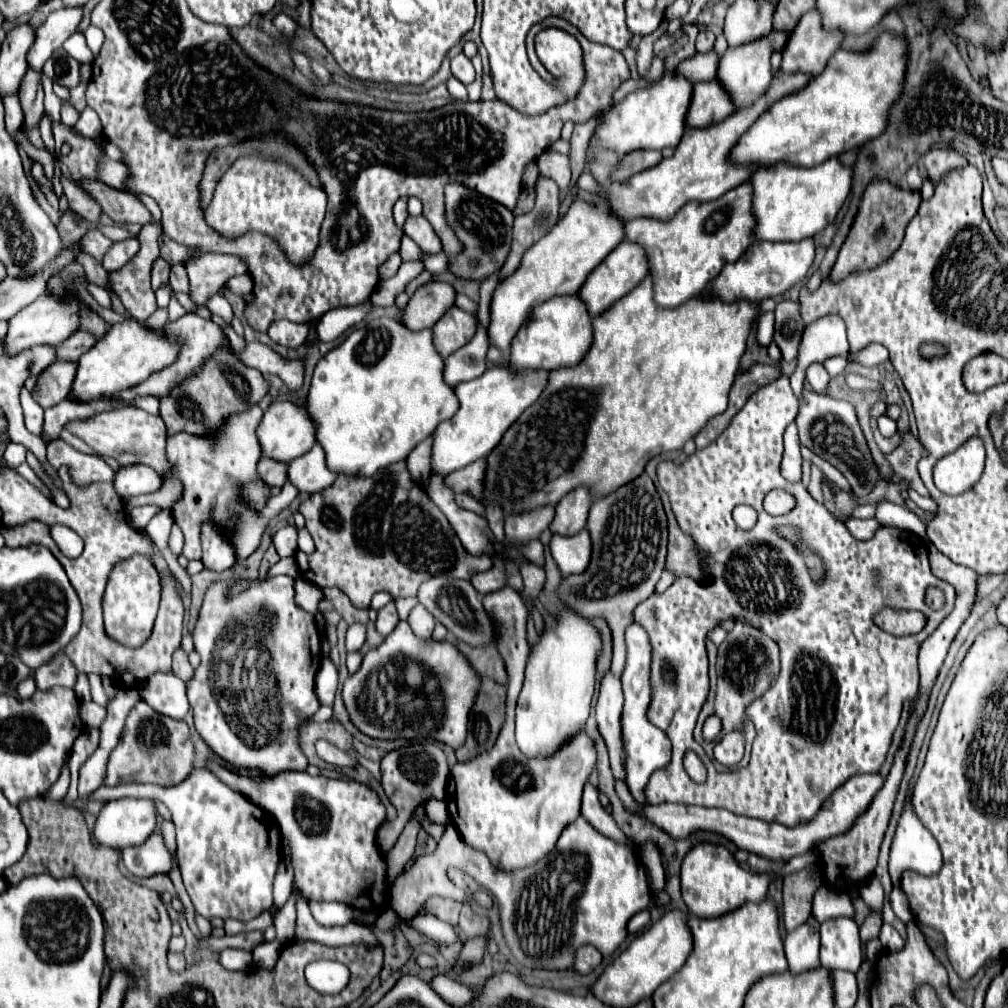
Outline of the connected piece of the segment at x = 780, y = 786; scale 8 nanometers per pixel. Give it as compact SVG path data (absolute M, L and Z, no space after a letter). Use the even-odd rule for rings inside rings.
M780 376L776 382L772 382L772 384L764 386L764 388L760 388L754 396L750 396L750 400L744 404L744 408L732 418L730 426L728 426L728 428L726 428L708 448L696 450L686 462L682 462L682 464L678 464L678 466L676 466L674 462L660 462L658 468L656 468L658 482L660 482L662 490L668 494L668 498L670 498L670 504L672 504L672 510L674 510L674 514L676 514L676 520L678 520L680 528L682 528L688 536L692 536L692 540L698 544L698 548L700 548L700 552L702 552L702 558L708 562L708 578L706 578L706 582L696 582L696 580L688 578L688 576L678 576L678 578L674 580L674 584L672 584L666 592L656 594L656 596L650 596L650 598L644 600L642 604L638 604L638 606L636 606L636 612L634 612L634 620L648 632L650 642L652 642L652 690L654 690L654 692L652 692L652 704L650 704L648 718L650 718L652 724L656 724L658 728L662 728L662 730L666 732L666 736L672 740L672 760L670 760L670 764L664 766L664 768L660 768L660 770L656 770L656 772L650 776L650 782L648 782L648 788L646 788L646 798L648 798L650 804L674 802L674 804L694 804L694 806L706 806L706 808L728 808L730 812L736 812L736 814L740 814L740 816L760 818L760 820L766 820L766 822L778 822L778 824L786 824L786 826L796 826L798 822L808 822L808 820L812 820L812 818L816 816L816 812L820 810L822 802L824 802L838 786L842 786L850 776L856 776L856 774L874 774L874 772L880 770L880 766L882 766L882 762L884 762L884 758L886 758L886 752L888 752L888 748L890 748L892 734L894 734L894 730L896 730L896 726L898 726L898 720L900 720L902 702L908 700L908 698L912 698L912 696L918 692L918 684L916 684L916 680L918 680L918 662L916 662L916 660L918 660L918 648L920 648L920 644L938 628L938 624L940 624L940 622L952 612L952 608L954 608L956 592L954 592L954 588L952 588L950 584L938 580L938 578L930 572L928 556L926 556L926 542L924 542L922 538L918 538L916 534L912 534L912 540L900 540L900 536L904 536L904 530L894 528L894 526L880 526L880 528L876 530L876 534L874 534L870 540L856 540L856 538L848 532L846 524L840 522L840 520L836 520L836 518L826 510L824 504L816 502L816 500L808 494L808 490L806 490L802 484L790 484L790 482L786 482L786 480L782 478L782 474L780 474L780 460L782 460L782 452L784 452L784 448L782 448L782 436L784 436L786 426L788 426L790 422L796 420L796 412L798 412L798 400L796 400L796 396L794 396L794 392L792 392L792 388L790 388L788 378L786 378L786 376ZM772 488L784 488L784 490L788 490L788 492L794 494L796 502L808 502L808 504L796 504L796 508L794 508L792 512L788 512L786 516L770 516L770 514L766 514L766 510L762 508L762 500L764 500L766 492L770 492ZM738 504L748 504L748 506L752 506L752 508L758 512L758 522L756 522L756 526L754 526L752 530L740 530L740 528L734 524L734 520L732 520L732 510L734 510L734 506L738 506ZM776 526L796 526L796 528L800 528L802 534L804 534L804 538L806 538L806 544L810 544L810 548L822 556L822 560L824 560L824 564L826 564L826 578L824 578L820 584L812 582L812 578L810 578L810 574L808 574L808 570L806 570L806 566L804 566L804 558L798 554L798 550L796 550L788 540L784 540L784 538L780 538L780 536L776 534ZM932 582L938 582L938 588L942 588L944 598L946 598L944 608L938 610L938 612L930 612L930 606L924 602L924 598L926 598L926 588L930 588ZM778 584L780 584L780 586L784 584L788 590L794 588L794 592L788 592L788 590L786 590L786 592L778 592ZM892 598L894 598L896 608L916 608L916 610L924 612L926 618L928 618L926 628L924 628L922 632L914 634L914 636L892 636L892 634L884 632L882 628L878 628L878 626L874 624L872 618L874 618L876 612L880 612L880 608L884 608L886 604L892 604ZM726 618L744 620L744 622L748 622L748 624L760 628L760 630L762 630L764 634L768 634L772 640L776 640L776 644L778 644L778 648L780 648L780 666L782 666L782 668L780 668L780 676L778 676L776 684L774 684L762 698L758 698L758 700L750 706L750 710L752 710L752 712L750 712L750 720L752 720L754 726L756 726L756 740L754 740L754 750L752 750L752 760L750 760L750 764L748 764L746 768L740 768L740 770L732 770L732 772L720 774L720 772L716 772L713 760L706 755L704 757L704 748L702 748L700 744L694 742L692 730L694 730L694 726L696 726L698 712L700 712L702 704L706 702L708 686L710 686L710 682L708 682L706 634L708 634L720 620L726 620ZM664 664L670 666L670 670L674 672L674 682L666 682L666 680L664 680L664 674L662 674ZM686 750L694 750L694 752L705 761L708 775L704 784L692 782L692 780L688 778L688 774L684 772L684 768L682 768L682 756L684 756Z

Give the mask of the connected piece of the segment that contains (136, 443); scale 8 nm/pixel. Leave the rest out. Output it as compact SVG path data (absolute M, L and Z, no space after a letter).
M120 408L120 410L110 410L110 412L98 412L96 416L68 424L66 430L80 436L96 452L112 456L122 466L134 466L134 464L150 466L162 478L166 478L172 472L172 464L168 464L168 458L164 452L166 424L160 416L152 416L140 408Z

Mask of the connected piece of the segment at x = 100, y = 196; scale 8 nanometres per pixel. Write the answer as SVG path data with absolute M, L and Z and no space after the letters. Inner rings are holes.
M82 182L84 190L88 190L96 202L102 206L102 210L120 224L138 222L138 224L150 224L152 216L150 212L132 196L126 192L118 192L102 182Z

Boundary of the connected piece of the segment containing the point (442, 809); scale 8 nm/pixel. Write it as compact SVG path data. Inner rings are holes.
M428 800L428 802L424 804L424 814L426 814L426 818L428 818L430 822L434 822L434 824L446 826L446 824L450 822L446 804L444 804L444 802L438 802L438 800Z

